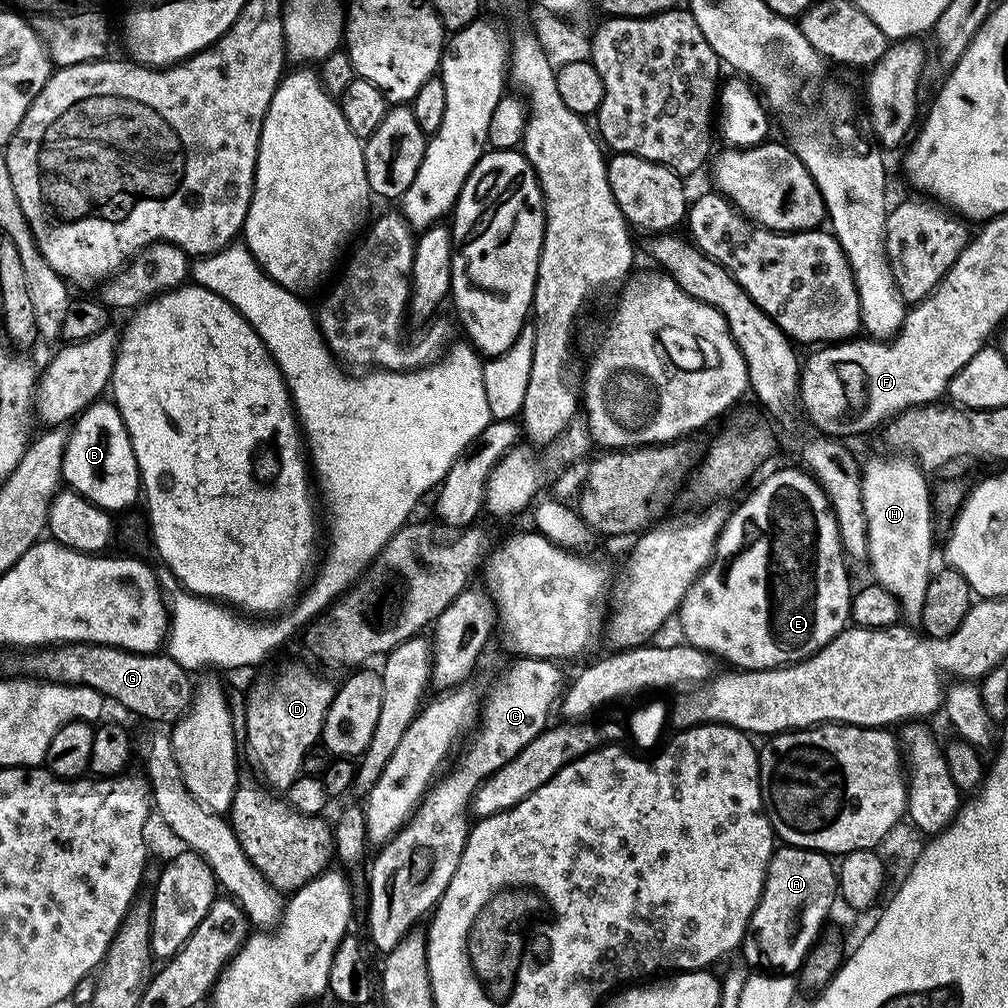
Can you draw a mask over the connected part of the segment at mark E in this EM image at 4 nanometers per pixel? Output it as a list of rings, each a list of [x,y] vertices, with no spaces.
[[[800,466],[798,468],[780,468],[777,472],[770,473],[733,512],[730,512],[724,521],[723,528],[720,529],[720,535],[716,538],[714,555],[709,560],[707,568],[701,571],[700,576],[686,590],[686,596],[678,611],[680,628],[684,631],[685,638],[688,639],[685,641],[691,647],[698,648],[713,657],[721,656],[722,659],[729,660],[732,663],[729,665],[740,670],[780,668],[784,665],[796,664],[822,650],[839,632],[849,627],[854,584],[848,581],[847,563],[849,564],[849,561],[840,544],[840,531],[836,525],[836,516],[832,513],[832,502],[824,493],[820,481]]]

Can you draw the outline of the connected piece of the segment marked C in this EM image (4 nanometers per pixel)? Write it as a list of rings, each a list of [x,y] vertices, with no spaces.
[[[517,657],[516,662],[497,682],[482,704],[482,715],[478,720],[478,731],[472,745],[464,752],[464,757],[456,764],[453,772],[445,771],[431,785],[420,801],[416,811],[408,822],[390,841],[379,849],[376,861],[372,864],[372,877],[368,880],[368,934],[372,944],[386,954],[402,942],[407,932],[413,931],[420,919],[423,921],[435,909],[442,898],[446,886],[450,886],[450,878],[454,878],[454,870],[458,870],[458,862],[462,858],[462,850],[468,841],[470,831],[470,805],[477,788],[488,776],[508,764],[523,748],[528,746],[549,725],[550,712],[555,709],[563,697],[566,687],[566,676],[560,672],[553,659]]]

